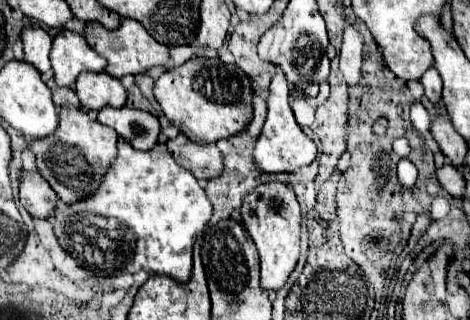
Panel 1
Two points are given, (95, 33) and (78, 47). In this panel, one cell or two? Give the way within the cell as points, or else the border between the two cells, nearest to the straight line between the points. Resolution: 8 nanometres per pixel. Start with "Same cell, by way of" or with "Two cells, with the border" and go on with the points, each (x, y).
Two cells, with the border (83, 35), (90, 43), (90, 46), (107, 60), (105, 71)

